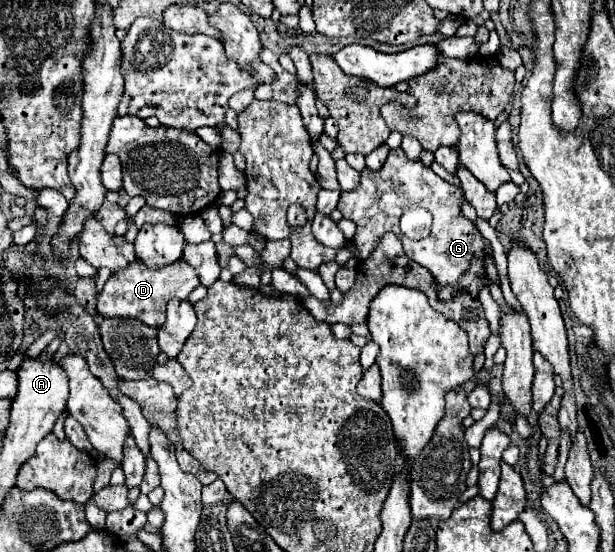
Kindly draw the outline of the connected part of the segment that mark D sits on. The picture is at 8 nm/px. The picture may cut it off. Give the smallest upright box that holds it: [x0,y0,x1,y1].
[97,260,201,328]

